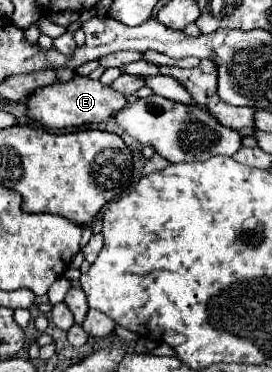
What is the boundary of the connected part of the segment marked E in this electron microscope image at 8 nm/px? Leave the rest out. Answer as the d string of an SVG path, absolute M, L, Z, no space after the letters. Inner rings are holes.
M73 77L67 83L55 81L53 85L35 91L31 99L27 99L27 115L49 129L67 129L67 127L81 127L81 125L99 125L111 119L111 115L127 105L127 99L99 81L91 81L89 77Z

